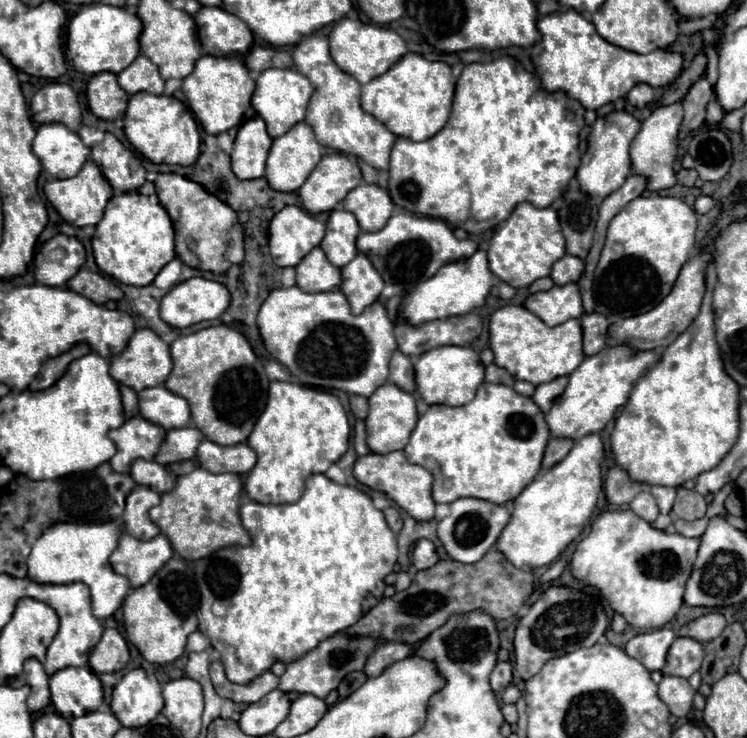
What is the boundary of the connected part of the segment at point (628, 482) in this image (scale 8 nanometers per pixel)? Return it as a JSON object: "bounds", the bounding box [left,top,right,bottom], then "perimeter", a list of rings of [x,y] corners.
{"bounds":[605,466,645,506],"perimeter":[[[619,466],[609,468],[607,476],[605,476],[605,494],[607,494],[607,502],[623,506],[629,504],[645,486],[639,482],[633,482],[625,470],[621,470]]]}

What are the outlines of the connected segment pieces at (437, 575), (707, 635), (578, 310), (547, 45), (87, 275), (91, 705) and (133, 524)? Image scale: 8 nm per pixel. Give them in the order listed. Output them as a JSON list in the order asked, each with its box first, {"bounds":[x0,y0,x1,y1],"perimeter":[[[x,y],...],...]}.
[{"bounds":[345,548,533,646],"perimeter":[[[491,548],[479,562],[475,564],[463,564],[455,560],[439,560],[435,566],[417,572],[413,584],[403,590],[395,592],[391,598],[383,598],[375,608],[371,608],[355,626],[347,628],[345,634],[359,636],[359,638],[383,638],[387,642],[403,642],[409,646],[415,646],[419,640],[427,638],[435,628],[443,626],[447,618],[455,612],[471,612],[477,608],[483,608],[487,614],[491,614],[495,620],[503,620],[509,616],[515,616],[519,612],[519,606],[525,604],[525,600],[533,592],[533,574],[531,572],[519,572],[507,558],[503,564],[503,554]]]},{"bounds":[679,612,727,644],"perimeter":[[[709,612],[705,616],[685,624],[679,630],[679,636],[691,636],[691,638],[705,644],[705,642],[715,640],[723,632],[725,626],[727,626],[727,622],[725,622],[725,616],[721,612]]]},{"bounds":[523,284,583,326],"perimeter":[[[577,284],[553,286],[547,292],[535,292],[525,300],[523,306],[537,318],[541,318],[547,326],[559,326],[565,320],[583,316]]]},{"bounds":[531,10,681,110],"perimeter":[[[557,10],[537,18],[541,42],[531,48],[531,60],[541,78],[541,88],[547,92],[563,90],[579,100],[583,108],[597,110],[607,102],[623,98],[635,84],[645,82],[653,88],[671,84],[681,72],[681,54],[655,50],[651,54],[635,54],[617,48],[603,40],[595,26],[575,10]]]},{"bounds":[67,268,123,304],"perimeter":[[[81,268],[69,282],[67,282],[67,288],[79,292],[81,296],[87,296],[91,302],[95,304],[105,304],[109,300],[119,300],[123,298],[123,292],[121,288],[107,280],[105,276],[97,274],[97,272],[89,272],[85,268]]]},{"bounds":[49,666,103,718],"perimeter":[[[89,666],[63,668],[49,676],[51,702],[65,718],[95,712],[103,704],[101,680]]]},{"bounds":[123,486,161,540],"perimeter":[[[135,486],[131,490],[131,494],[126,498],[123,512],[123,522],[131,536],[139,540],[151,540],[159,534],[159,526],[153,524],[149,518],[149,510],[157,506],[159,500],[161,500],[161,494],[151,492],[151,488]]]}]

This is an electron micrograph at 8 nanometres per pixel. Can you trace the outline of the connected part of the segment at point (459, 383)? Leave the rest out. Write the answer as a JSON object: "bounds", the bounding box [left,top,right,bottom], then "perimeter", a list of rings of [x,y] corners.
{"bounds":[415,346,485,406],"perimeter":[[[439,346],[419,356],[415,362],[415,382],[421,398],[431,404],[463,406],[475,398],[479,384],[483,382],[485,366],[479,360],[479,354],[469,346]]]}

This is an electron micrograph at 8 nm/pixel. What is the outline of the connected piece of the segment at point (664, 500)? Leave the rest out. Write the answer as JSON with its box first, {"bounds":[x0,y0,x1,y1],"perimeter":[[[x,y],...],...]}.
{"bounds":[649,486,675,514],"perimeter":[[[649,486],[649,492],[655,496],[661,514],[669,514],[675,502],[675,488],[665,488],[665,486]]]}

